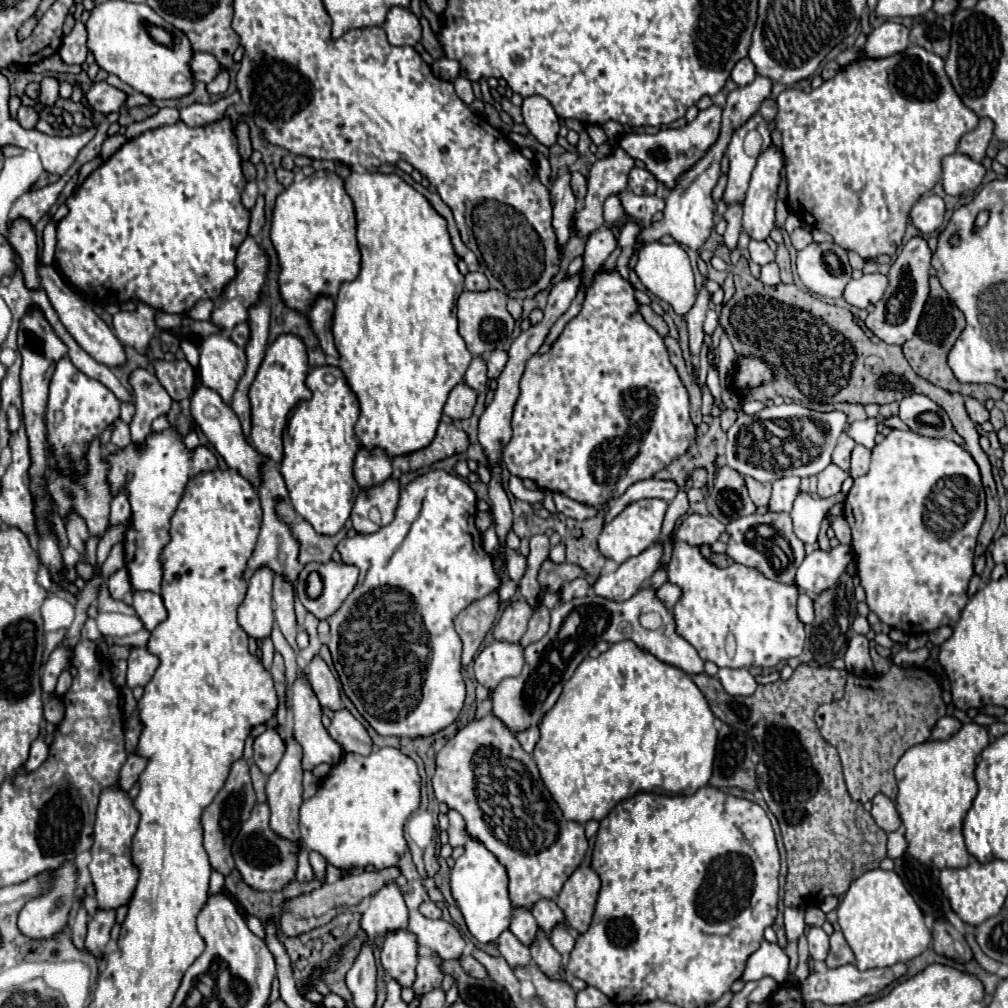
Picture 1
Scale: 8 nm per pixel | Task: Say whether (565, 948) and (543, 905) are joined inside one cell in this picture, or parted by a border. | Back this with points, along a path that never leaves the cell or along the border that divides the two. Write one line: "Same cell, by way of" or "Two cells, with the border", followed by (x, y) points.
Two cells, with the border (549, 939), (552, 937), (553, 929), (557, 928), (557, 925), (564, 925), (565, 927), (567, 927)

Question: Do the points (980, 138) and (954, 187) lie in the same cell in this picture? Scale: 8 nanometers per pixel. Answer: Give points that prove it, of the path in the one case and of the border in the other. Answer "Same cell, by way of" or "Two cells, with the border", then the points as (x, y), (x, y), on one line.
Two cells, with the border (957, 151), (960, 154), (965, 154), (966, 156), (969, 156), (970, 158), (972, 158), (972, 160), (975, 160), (976, 162), (984, 162)

